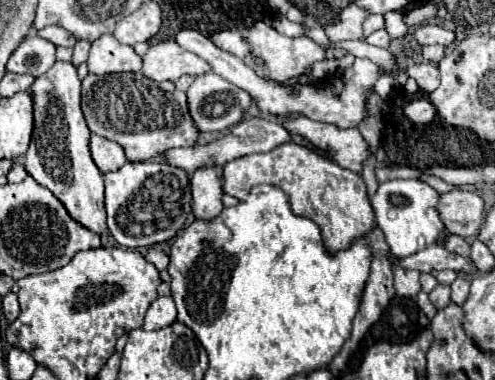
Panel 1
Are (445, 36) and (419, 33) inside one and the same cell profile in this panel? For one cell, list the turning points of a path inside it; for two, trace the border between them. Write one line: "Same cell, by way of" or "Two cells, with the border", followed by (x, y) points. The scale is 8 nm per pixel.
Same cell, by way of (432, 32)

